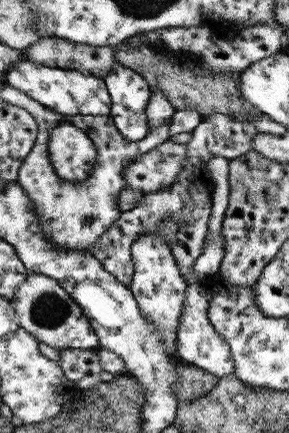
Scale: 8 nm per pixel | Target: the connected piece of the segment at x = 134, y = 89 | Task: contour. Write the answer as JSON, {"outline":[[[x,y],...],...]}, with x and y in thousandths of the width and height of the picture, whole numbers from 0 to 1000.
{"outline":[[[415,145],[398,148],[360,182],[388,224],[384,266],[419,312],[460,328],[509,314],[516,289],[502,249],[529,215],[509,185]]]}

